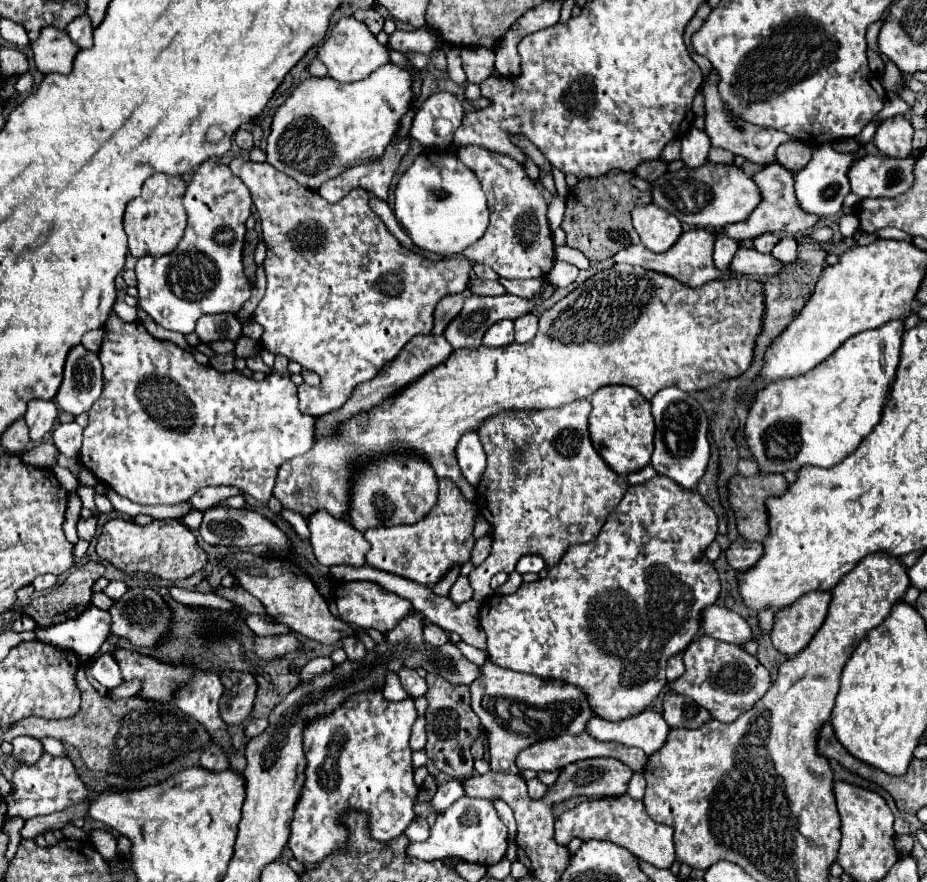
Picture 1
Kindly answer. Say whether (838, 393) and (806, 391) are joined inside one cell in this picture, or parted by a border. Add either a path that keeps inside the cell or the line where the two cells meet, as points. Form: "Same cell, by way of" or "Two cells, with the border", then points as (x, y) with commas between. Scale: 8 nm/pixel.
Same cell, by way of (823, 400)

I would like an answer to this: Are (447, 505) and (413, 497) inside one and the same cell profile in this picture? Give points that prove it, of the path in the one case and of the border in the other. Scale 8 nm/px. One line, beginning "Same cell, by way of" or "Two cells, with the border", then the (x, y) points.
Two cells, with the border (364, 534), (368, 529), (396, 525), (413, 525), (420, 521), (420, 519), (423, 519), (438, 502), (439, 480)

